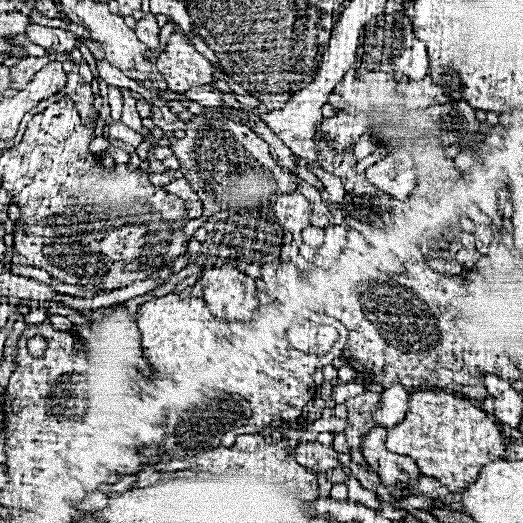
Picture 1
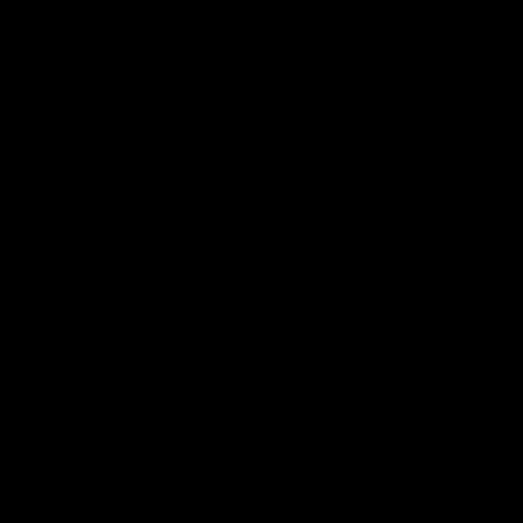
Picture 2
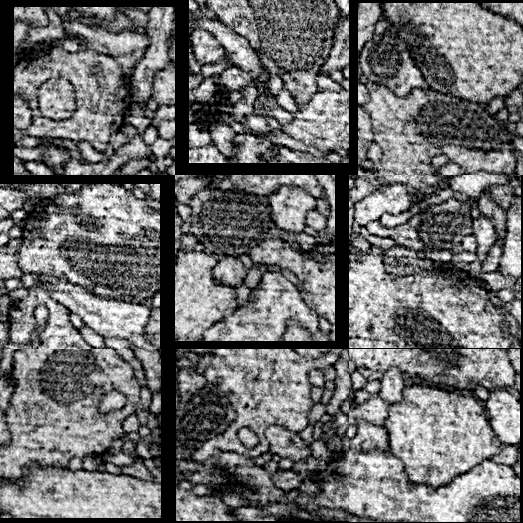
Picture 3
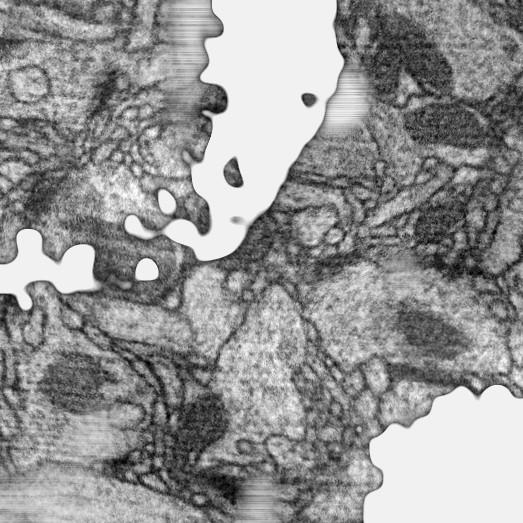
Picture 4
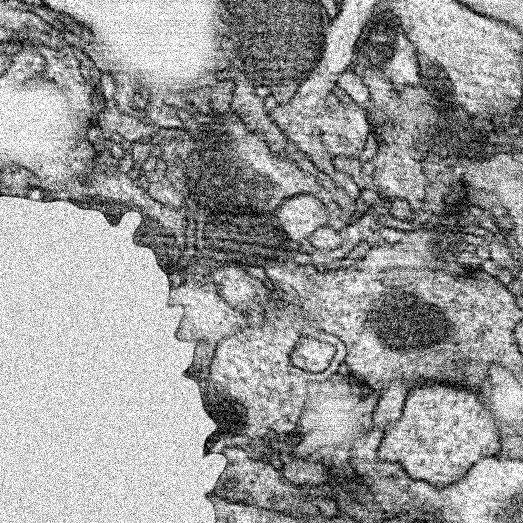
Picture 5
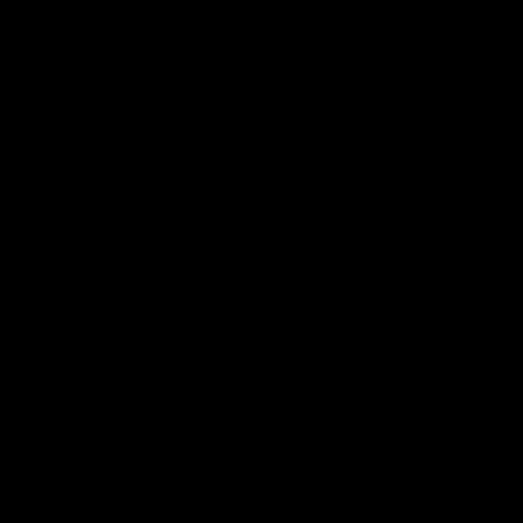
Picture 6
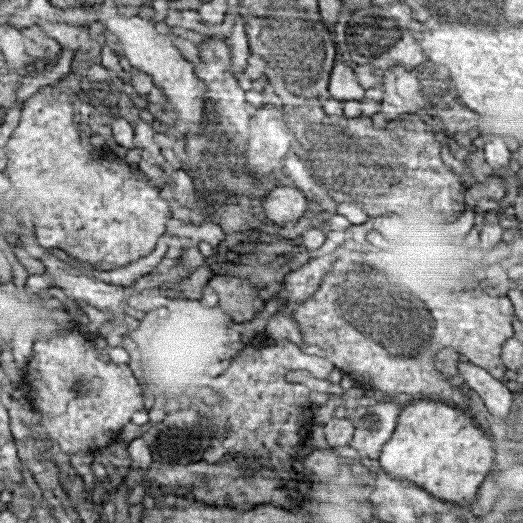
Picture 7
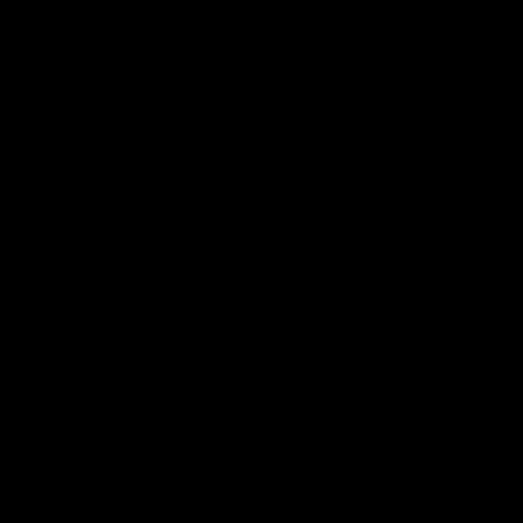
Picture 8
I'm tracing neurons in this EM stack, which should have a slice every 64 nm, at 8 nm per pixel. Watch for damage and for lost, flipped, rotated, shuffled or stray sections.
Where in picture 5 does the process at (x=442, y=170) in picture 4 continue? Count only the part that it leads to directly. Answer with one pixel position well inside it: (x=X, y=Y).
(x=355, y=234)

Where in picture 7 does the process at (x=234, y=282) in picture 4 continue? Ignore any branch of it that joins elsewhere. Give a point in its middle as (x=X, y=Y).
(x=239, y=302)

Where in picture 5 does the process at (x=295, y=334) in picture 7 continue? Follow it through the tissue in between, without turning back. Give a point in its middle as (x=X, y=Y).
(x=273, y=311)

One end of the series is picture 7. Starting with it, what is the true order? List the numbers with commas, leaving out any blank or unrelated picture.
7, 1, 5, 3, 4

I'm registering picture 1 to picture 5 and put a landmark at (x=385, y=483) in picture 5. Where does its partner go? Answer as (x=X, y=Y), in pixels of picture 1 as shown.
(x=396, y=474)

